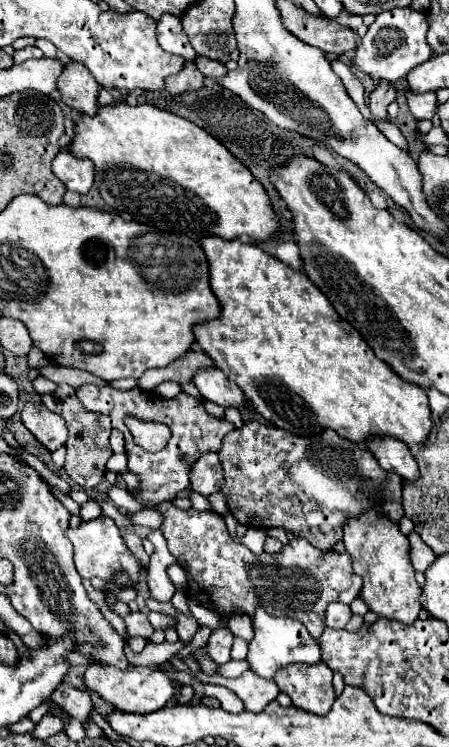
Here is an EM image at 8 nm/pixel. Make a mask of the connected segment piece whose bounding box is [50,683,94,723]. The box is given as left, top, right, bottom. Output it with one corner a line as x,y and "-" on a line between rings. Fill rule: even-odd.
60,683
60,687
50,697
54,703
64,707
72,717
76,717
80,723
86,723
90,709
94,707
90,701
90,693
80,691
76,687
70,687
66,683

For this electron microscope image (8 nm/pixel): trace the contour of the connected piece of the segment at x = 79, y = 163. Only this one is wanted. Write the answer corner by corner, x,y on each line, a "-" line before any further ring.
66,149
60,151
52,161
52,171
66,185
68,191
76,191
80,195
88,193
94,181
92,163
88,159
76,159

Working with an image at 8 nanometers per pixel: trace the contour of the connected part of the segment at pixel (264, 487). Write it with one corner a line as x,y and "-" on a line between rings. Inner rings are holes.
246,421
240,429
224,437
218,455
226,475
222,495
226,497
230,513
236,517
238,523
246,527
284,527
296,537
304,537
314,547
328,551
342,539
342,527
346,525
346,521
360,517
366,509
376,509
394,523
404,517
400,475
384,471
368,449
340,437
332,429
326,429
314,437
300,437
274,425

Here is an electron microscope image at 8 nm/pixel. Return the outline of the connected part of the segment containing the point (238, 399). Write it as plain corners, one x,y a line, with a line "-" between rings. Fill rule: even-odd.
204,367
196,371
196,375
192,377
192,383
198,387
202,397
206,397
216,405
240,409
246,401
240,387
230,379
226,379
226,375
218,367

